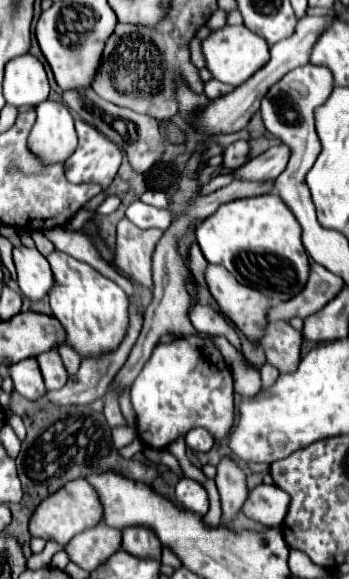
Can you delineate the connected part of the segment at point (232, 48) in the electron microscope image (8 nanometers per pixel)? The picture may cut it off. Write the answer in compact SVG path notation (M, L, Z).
M225 25L217 31L211 31L211 35L201 41L201 49L213 79L233 87L247 81L257 69L261 69L269 61L269 45L259 35L253 35L245 25Z

